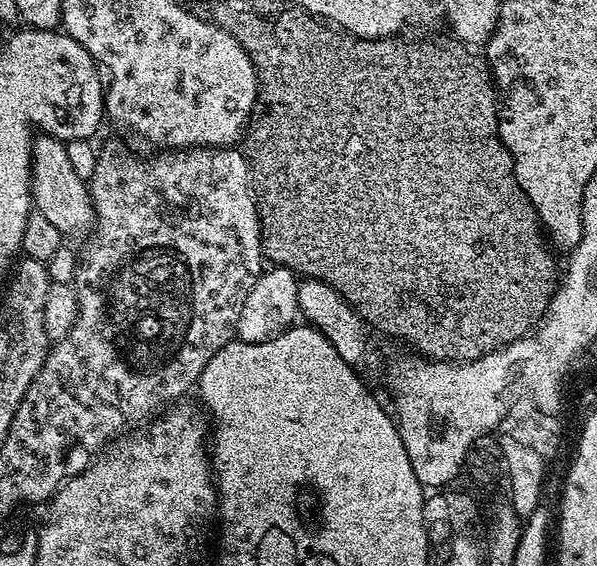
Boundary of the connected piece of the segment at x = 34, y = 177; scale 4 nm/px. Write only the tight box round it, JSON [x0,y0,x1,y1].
[30,134,96,236]

